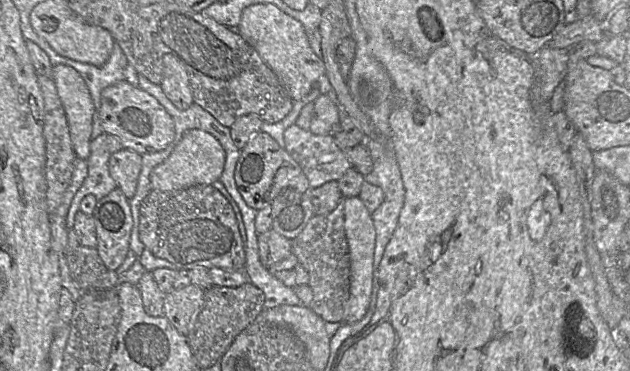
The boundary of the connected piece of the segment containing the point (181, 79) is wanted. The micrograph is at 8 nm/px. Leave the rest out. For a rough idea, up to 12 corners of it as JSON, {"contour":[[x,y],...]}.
{"contour":[[163,55],[160,86],[180,110],[194,103],[186,69]]}

